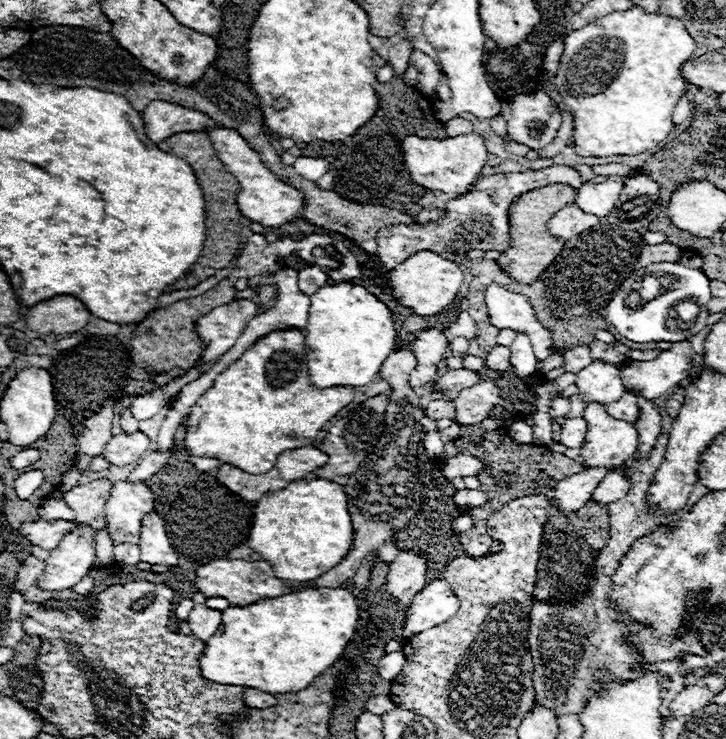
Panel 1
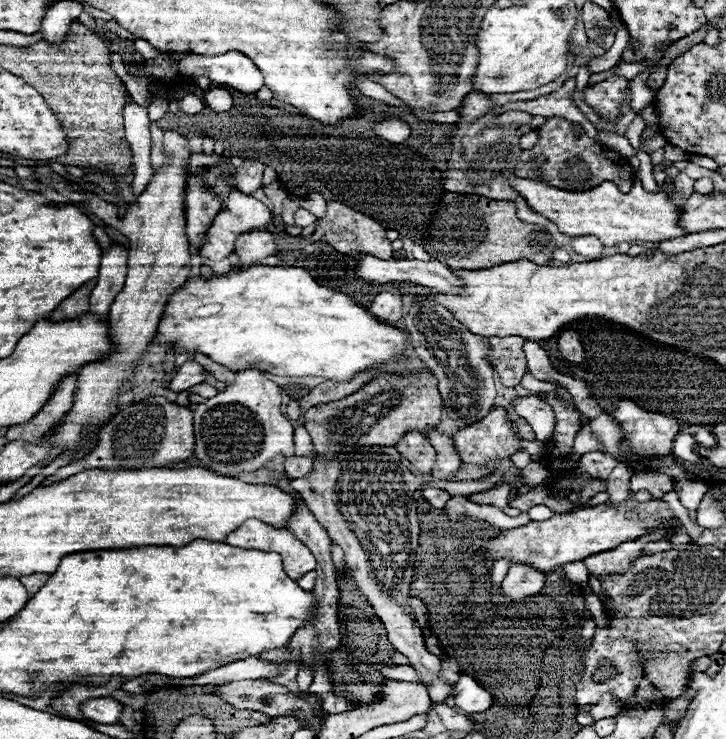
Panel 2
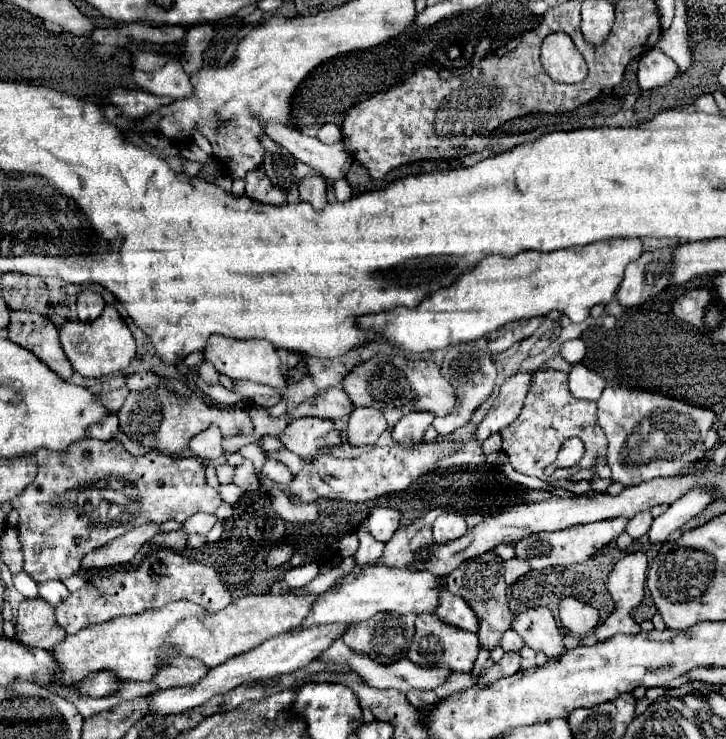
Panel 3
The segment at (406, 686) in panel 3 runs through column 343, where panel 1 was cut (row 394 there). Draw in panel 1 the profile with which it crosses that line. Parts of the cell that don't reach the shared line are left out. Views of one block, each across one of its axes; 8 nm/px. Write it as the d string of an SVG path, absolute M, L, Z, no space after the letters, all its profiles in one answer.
M682 340L654 360L632 360L622 368L622 384L626 390L640 392L648 400L660 398L692 376L692 354L690 340Z

